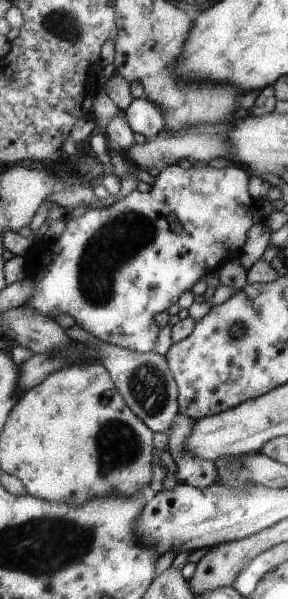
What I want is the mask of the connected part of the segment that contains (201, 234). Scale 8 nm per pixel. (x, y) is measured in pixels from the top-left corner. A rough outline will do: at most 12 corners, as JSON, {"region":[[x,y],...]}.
{"region":[[165,166],[148,192],[66,218],[26,303],[108,344],[258,221],[237,166]]}

